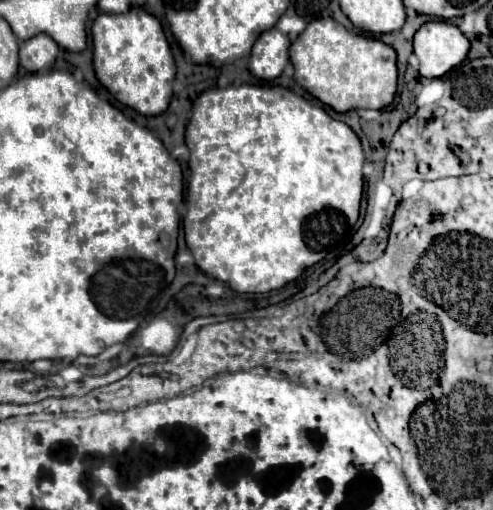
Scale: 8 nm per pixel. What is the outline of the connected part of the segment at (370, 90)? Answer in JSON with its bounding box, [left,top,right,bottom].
[289,17,397,113]

